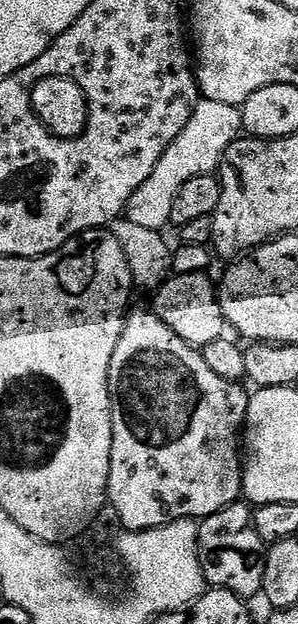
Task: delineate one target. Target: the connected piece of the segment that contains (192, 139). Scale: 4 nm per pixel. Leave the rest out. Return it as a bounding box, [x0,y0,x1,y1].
[124,98,242,231]

